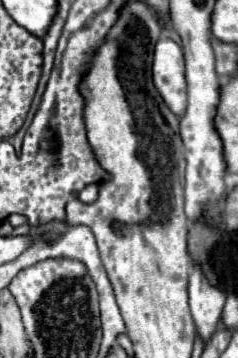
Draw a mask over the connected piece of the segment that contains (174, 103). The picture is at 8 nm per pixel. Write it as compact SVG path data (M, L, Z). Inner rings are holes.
M161 38L155 44L153 58L153 84L169 110L175 116L183 116L185 112L185 60L183 50L171 38Z

